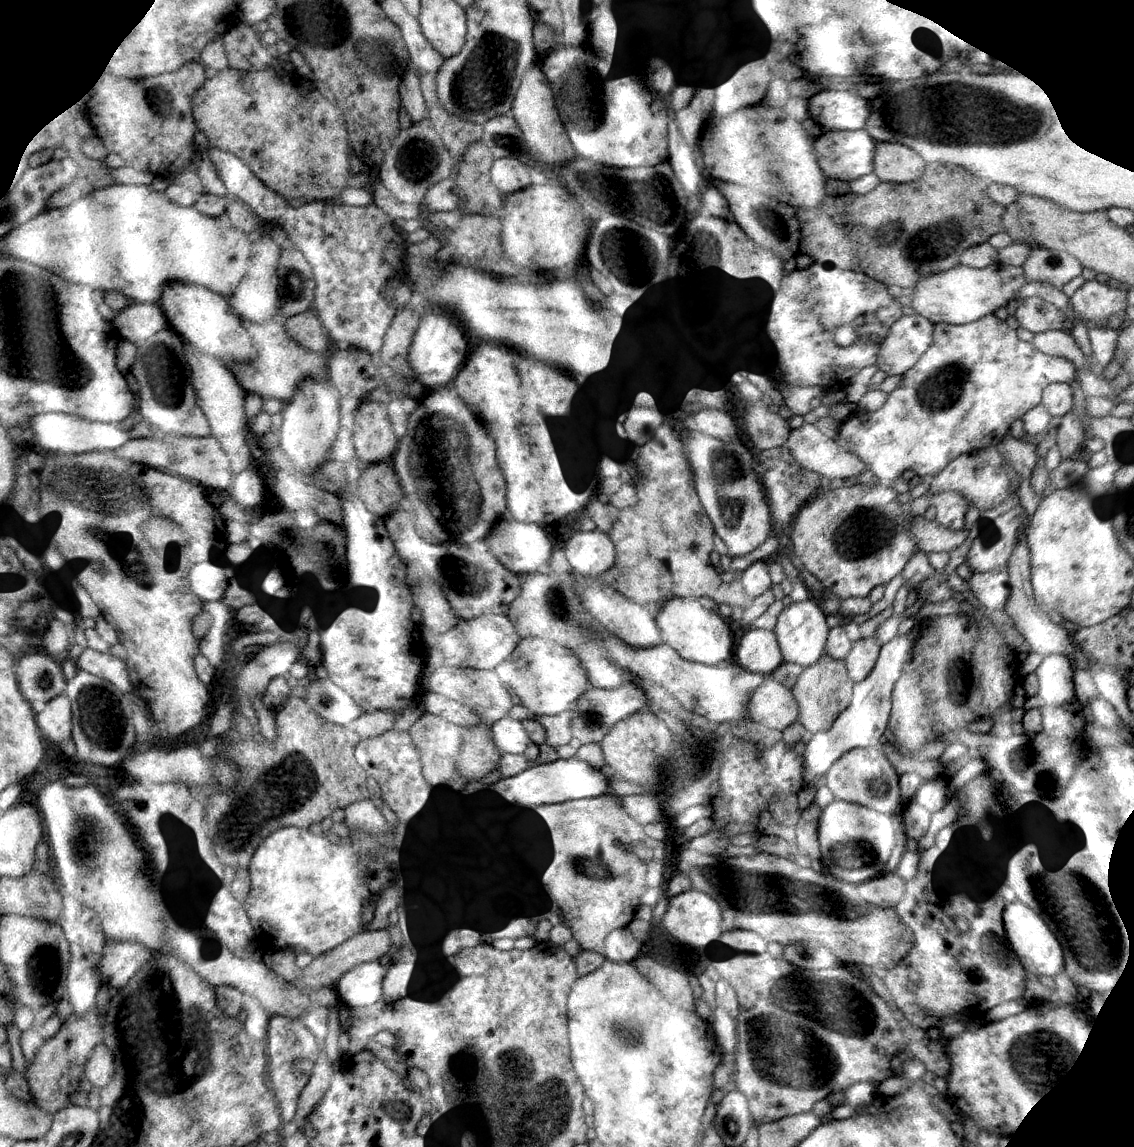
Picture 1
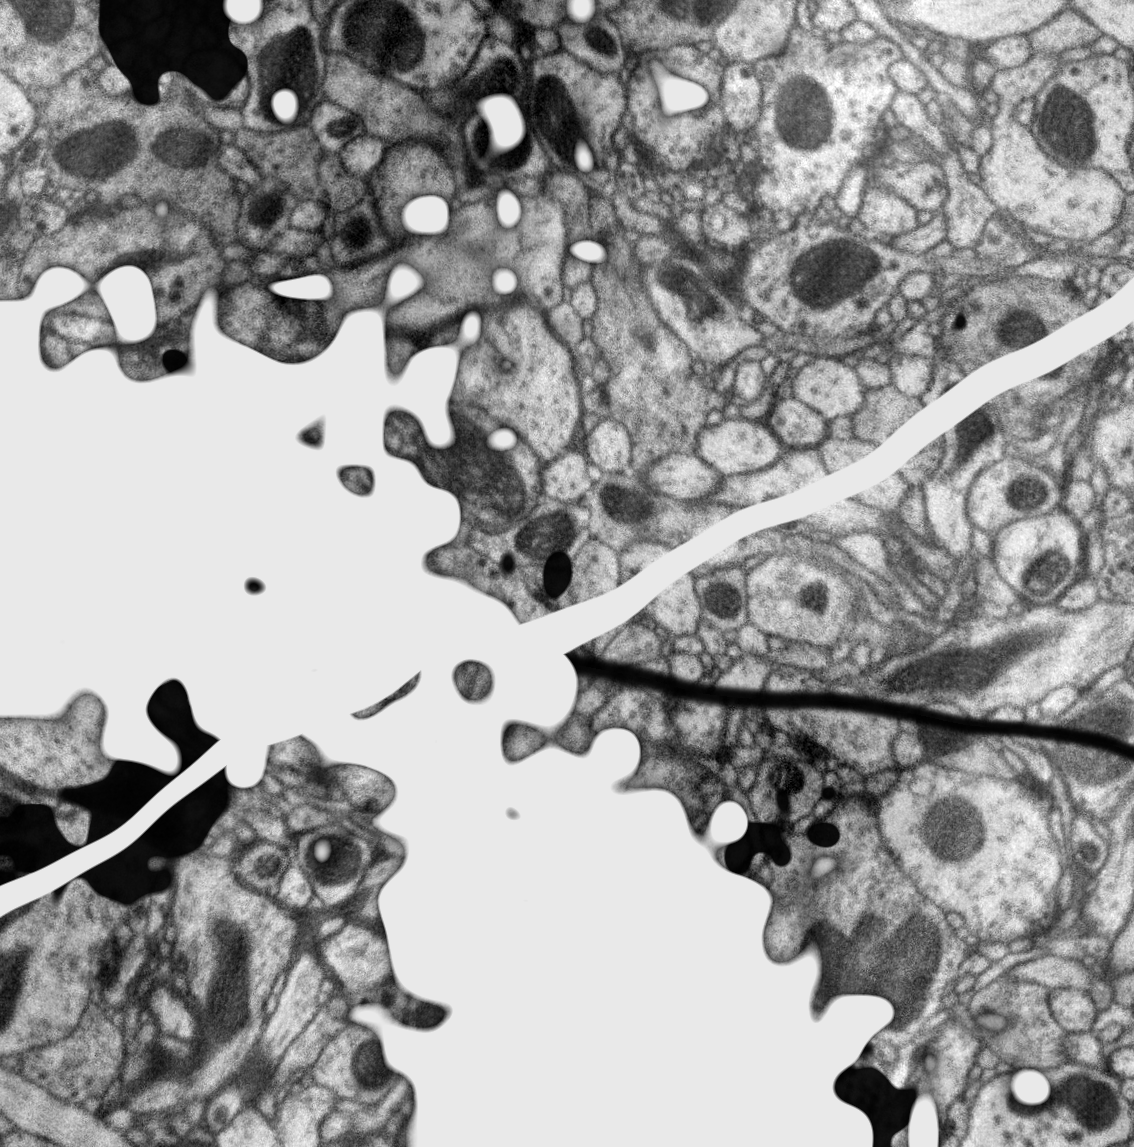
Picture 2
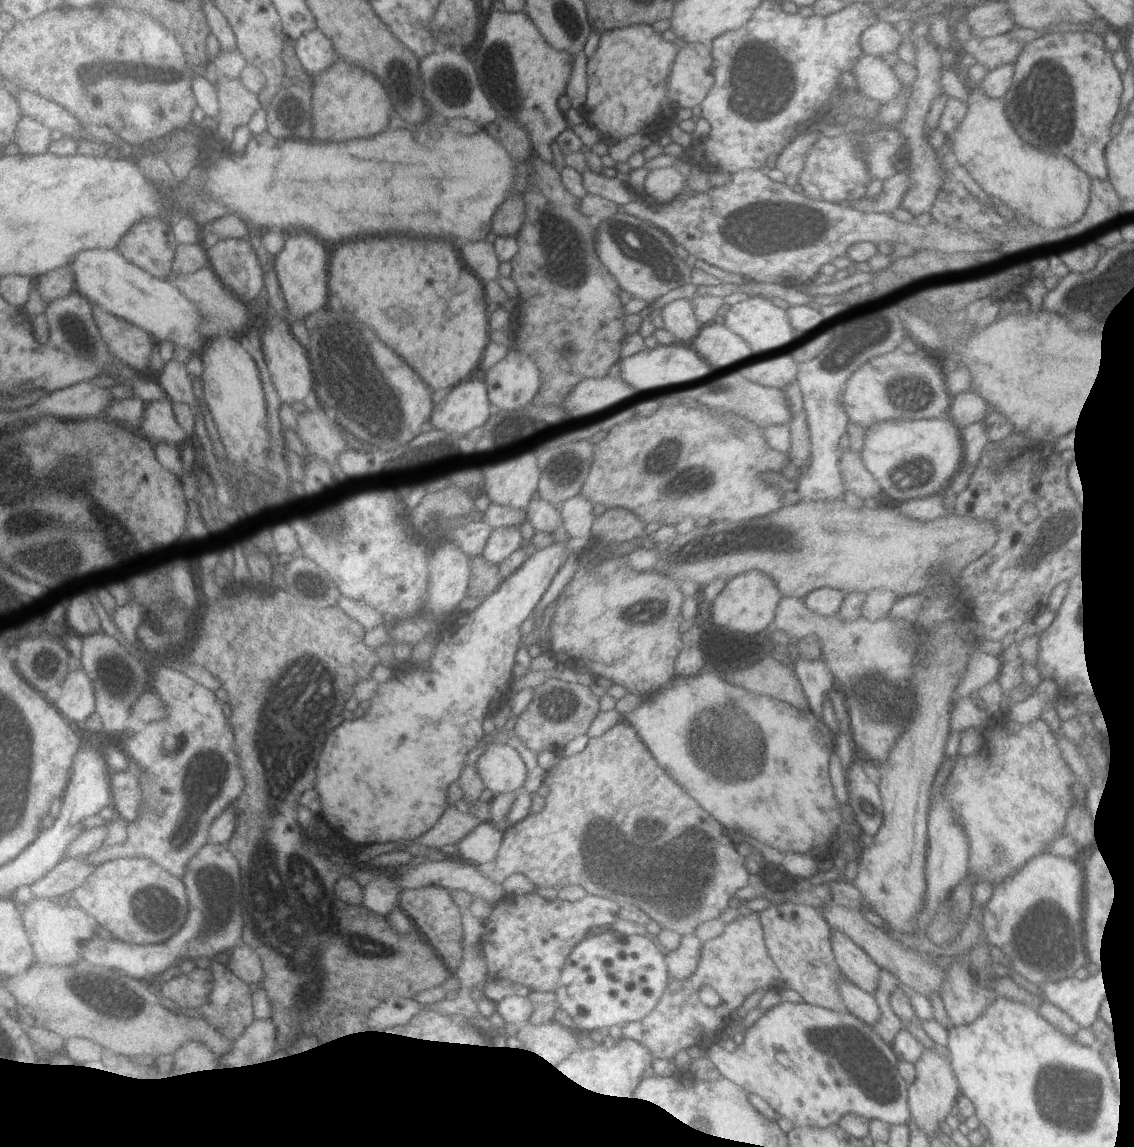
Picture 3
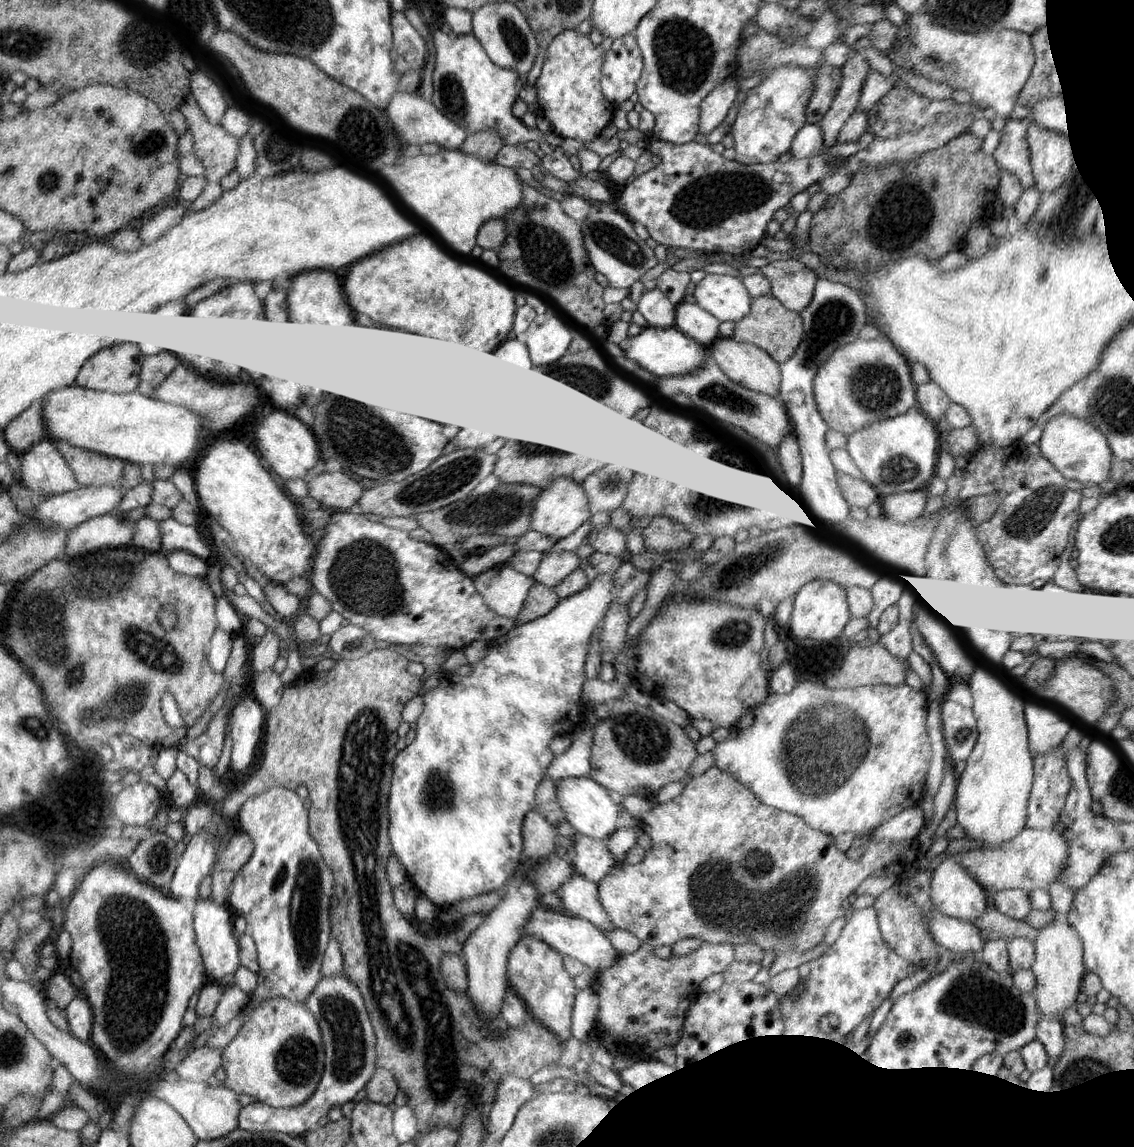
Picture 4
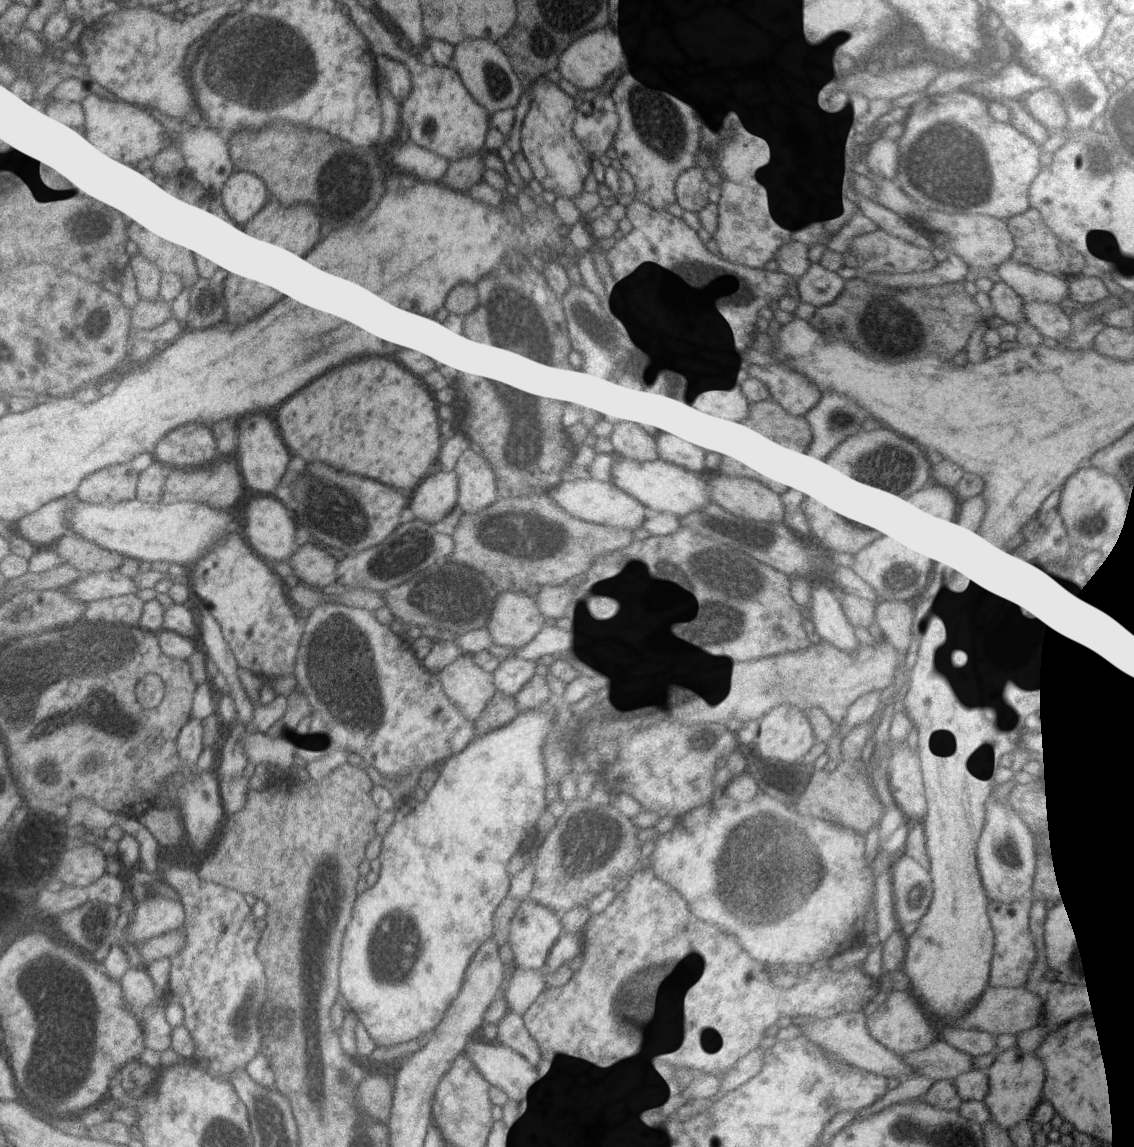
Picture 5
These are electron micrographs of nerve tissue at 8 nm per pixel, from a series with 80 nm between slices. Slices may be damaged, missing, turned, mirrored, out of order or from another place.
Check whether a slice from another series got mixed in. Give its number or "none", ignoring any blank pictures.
none

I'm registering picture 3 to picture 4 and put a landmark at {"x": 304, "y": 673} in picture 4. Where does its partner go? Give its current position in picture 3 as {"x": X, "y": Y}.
{"x": 246, "y": 582}

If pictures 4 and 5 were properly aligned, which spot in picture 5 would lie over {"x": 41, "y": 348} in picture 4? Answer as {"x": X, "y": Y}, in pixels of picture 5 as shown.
{"x": 38, "y": 465}

